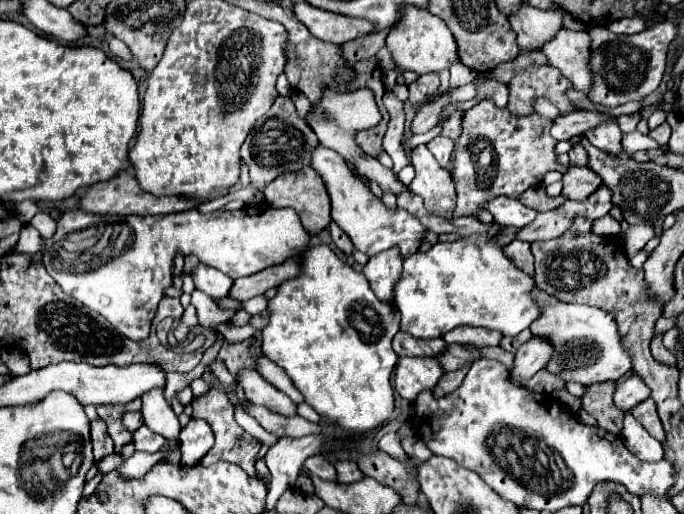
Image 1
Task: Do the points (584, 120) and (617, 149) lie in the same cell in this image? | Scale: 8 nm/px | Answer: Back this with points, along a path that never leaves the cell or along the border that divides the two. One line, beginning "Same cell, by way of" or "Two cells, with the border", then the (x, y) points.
Two cells, with the border (585, 136), (585, 133), (587, 133), (587, 131), (590, 131), (591, 129), (594, 129), (595, 127), (602, 125), (602, 122), (617, 120)

